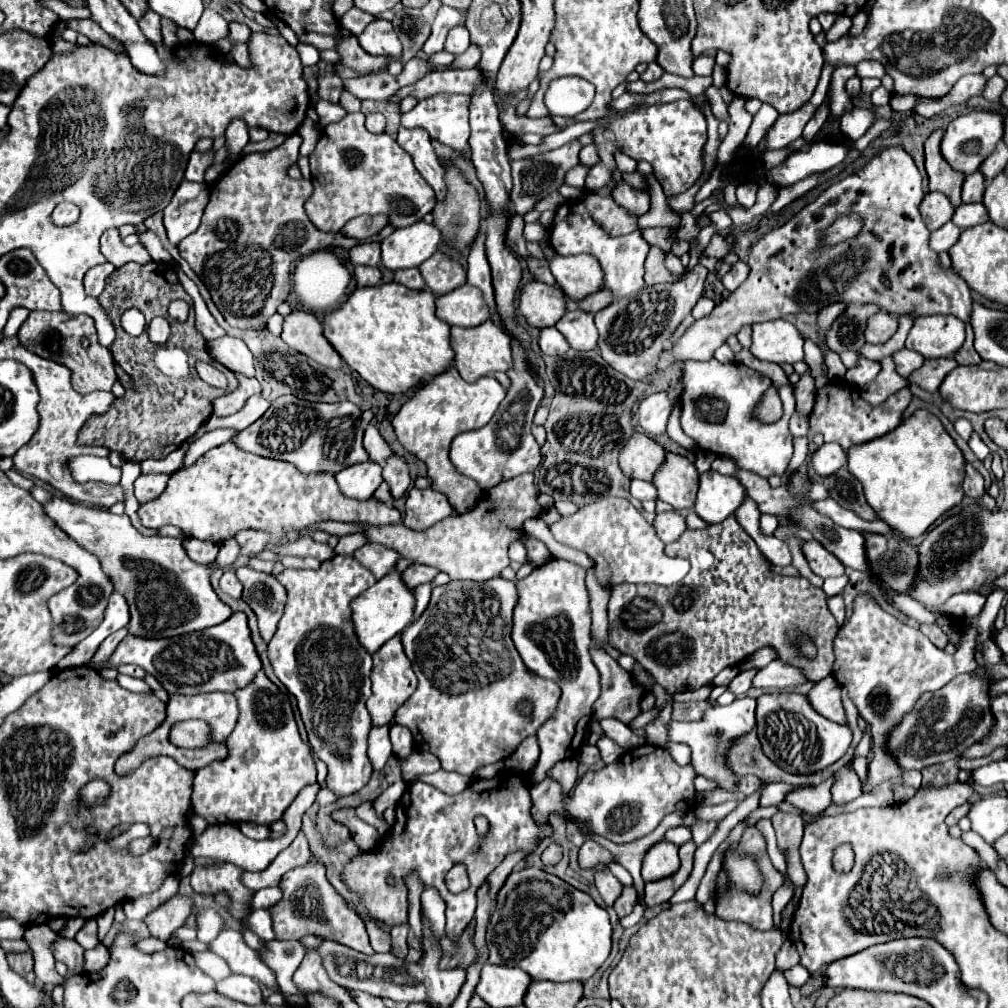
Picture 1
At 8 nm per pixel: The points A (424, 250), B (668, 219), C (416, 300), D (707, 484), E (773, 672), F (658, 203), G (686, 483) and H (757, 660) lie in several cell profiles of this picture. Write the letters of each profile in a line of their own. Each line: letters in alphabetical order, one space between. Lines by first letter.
A
B F
C
D
E
G
H

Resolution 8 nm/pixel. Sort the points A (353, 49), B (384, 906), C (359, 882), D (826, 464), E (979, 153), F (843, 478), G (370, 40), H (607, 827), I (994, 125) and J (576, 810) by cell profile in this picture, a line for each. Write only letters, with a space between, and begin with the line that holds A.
A
B C
D
E I
F
G
H J

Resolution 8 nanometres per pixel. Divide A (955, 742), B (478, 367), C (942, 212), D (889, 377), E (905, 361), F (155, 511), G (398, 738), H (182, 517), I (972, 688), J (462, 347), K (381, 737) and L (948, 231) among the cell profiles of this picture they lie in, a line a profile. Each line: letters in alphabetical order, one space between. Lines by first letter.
A I
B J
C
D
E
F H
G
K
L

